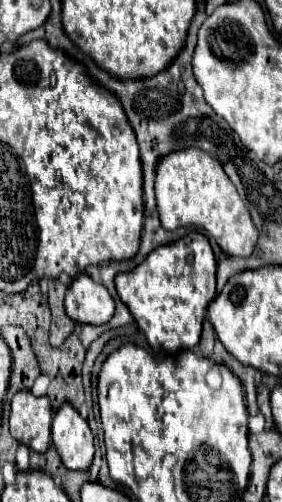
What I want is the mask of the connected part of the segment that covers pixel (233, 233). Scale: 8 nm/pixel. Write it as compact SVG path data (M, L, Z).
M189 147L163 157L157 165L155 193L159 219L165 229L173 231L185 225L195 225L205 229L219 243L219 247L233 257L249 257L253 253L257 229L251 215L221 163L207 151Z

